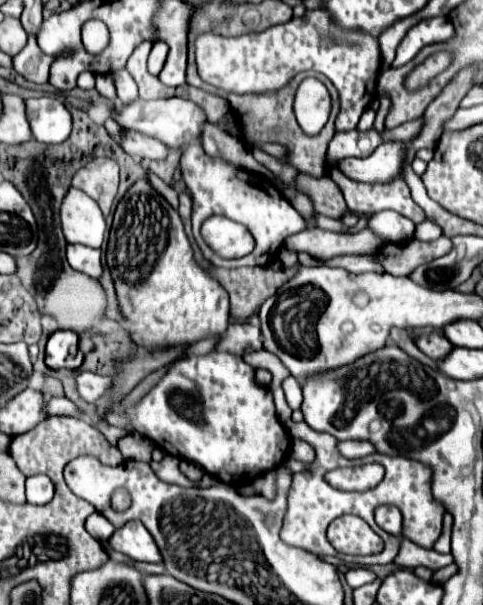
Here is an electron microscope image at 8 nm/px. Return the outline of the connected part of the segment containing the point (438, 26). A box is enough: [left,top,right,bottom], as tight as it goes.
[391,17,455,67]

